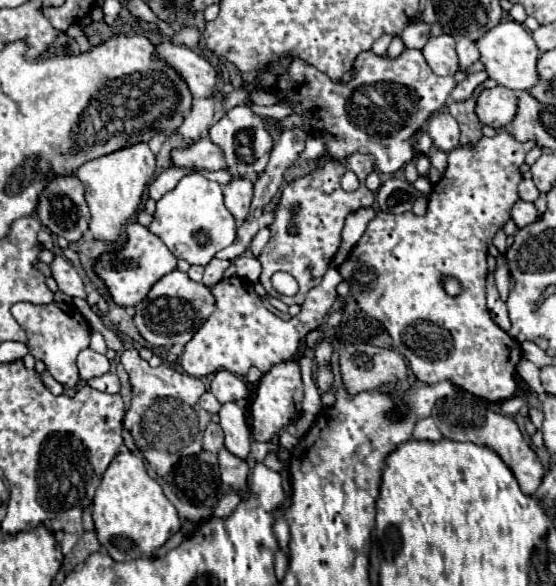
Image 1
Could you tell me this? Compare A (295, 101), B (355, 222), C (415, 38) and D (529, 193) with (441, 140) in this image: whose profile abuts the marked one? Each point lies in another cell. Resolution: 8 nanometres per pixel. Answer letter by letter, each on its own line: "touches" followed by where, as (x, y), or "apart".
A: touches (433, 113)
B: apart
C: apart
D: apart

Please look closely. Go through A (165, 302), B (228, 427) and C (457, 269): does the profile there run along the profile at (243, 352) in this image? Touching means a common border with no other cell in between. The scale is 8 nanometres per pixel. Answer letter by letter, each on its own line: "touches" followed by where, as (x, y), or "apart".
A: touches (206, 319)
B: apart
C: touches (339, 272)

